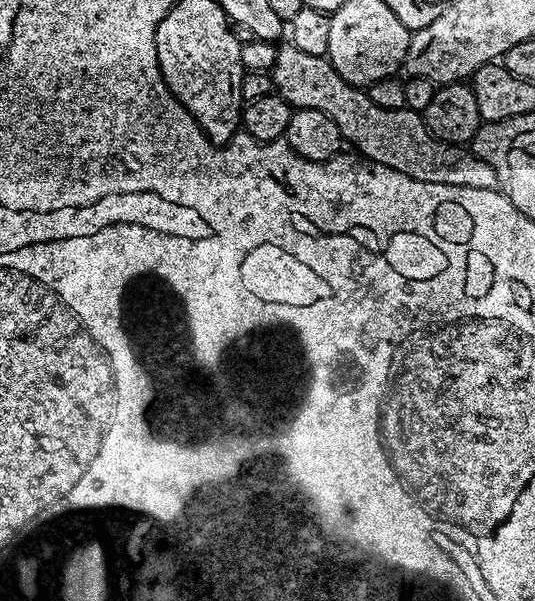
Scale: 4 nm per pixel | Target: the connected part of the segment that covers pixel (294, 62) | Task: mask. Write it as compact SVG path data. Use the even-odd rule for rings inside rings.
M285 45L270 63L270 74L275 94L290 104L293 109L318 109L318 113L326 113L338 125L338 129L344 135L349 144L353 143L365 159L372 159L375 163L386 165L398 173L406 173L414 181L426 181L438 185L458 185L470 189L497 190L496 174L486 161L469 153L463 146L437 141L429 131L423 118L417 112L410 110L395 111L394 109L378 109L374 101L370 101L367 90L361 89L351 83L347 83L340 74L332 68L332 64L322 55L302 53L302 49L291 45Z

